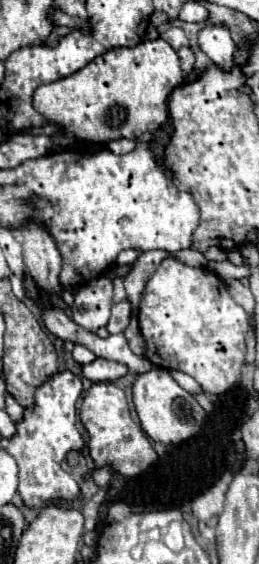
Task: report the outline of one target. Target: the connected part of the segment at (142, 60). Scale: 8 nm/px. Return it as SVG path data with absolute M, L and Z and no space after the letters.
M162 38L144 40L132 48L112 48L96 56L72 76L38 86L34 92L34 108L42 112L50 122L60 124L64 128L62 134L52 136L54 146L58 148L70 146L74 144L74 140L88 140L98 144L104 144L114 138L136 140L148 130L158 130L168 120L168 94L182 82L184 72L180 68L180 58L176 50Z

